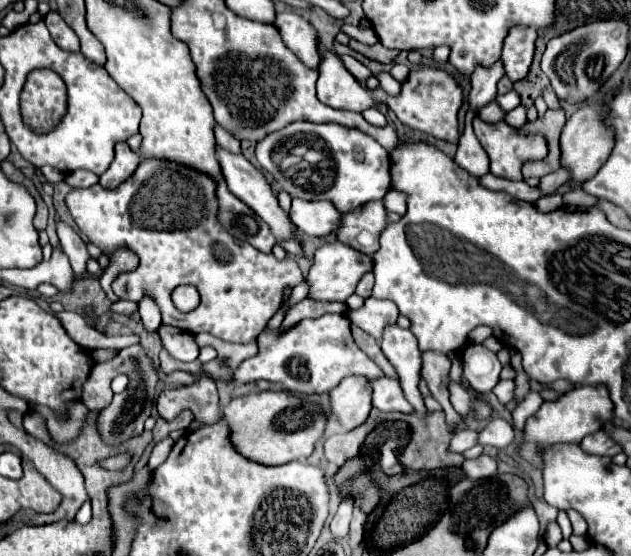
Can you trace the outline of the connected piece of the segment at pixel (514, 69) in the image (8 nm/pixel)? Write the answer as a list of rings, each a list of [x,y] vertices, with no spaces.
[[[513,27],[509,35],[505,37],[503,43],[503,67],[505,75],[515,83],[527,77],[529,67],[533,63],[533,53],[535,53],[535,41],[537,41],[537,31],[527,29],[527,27]]]

